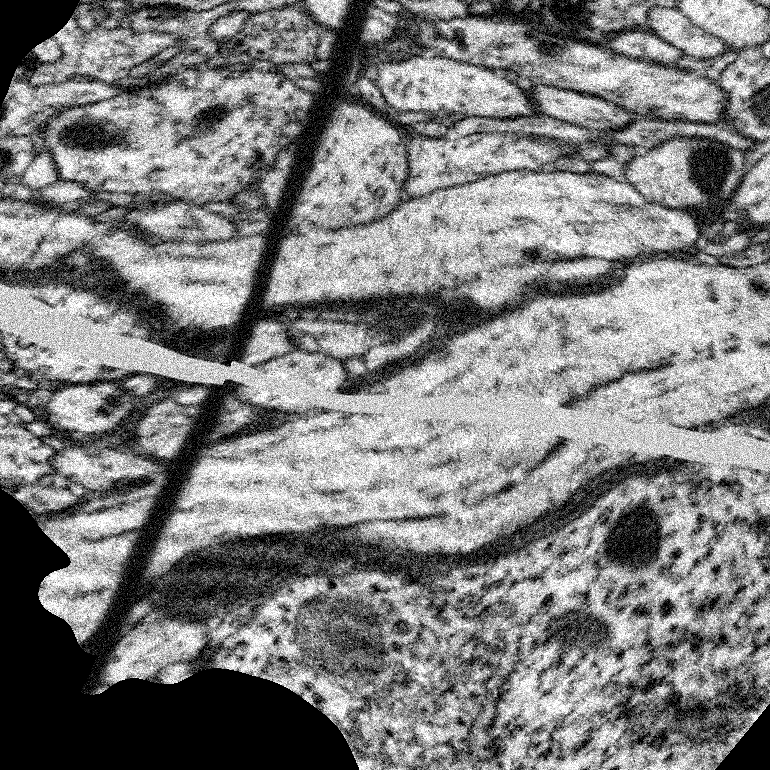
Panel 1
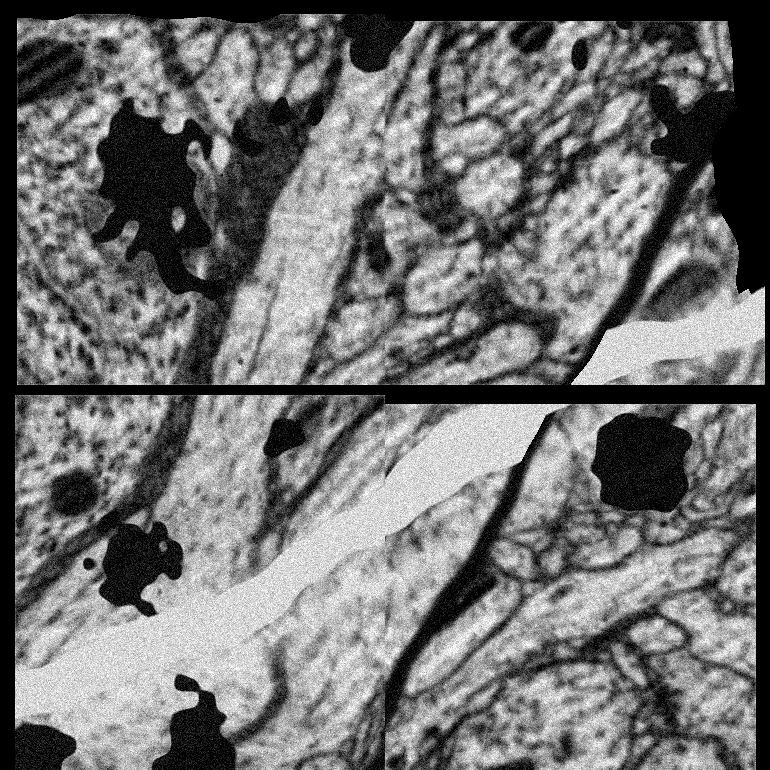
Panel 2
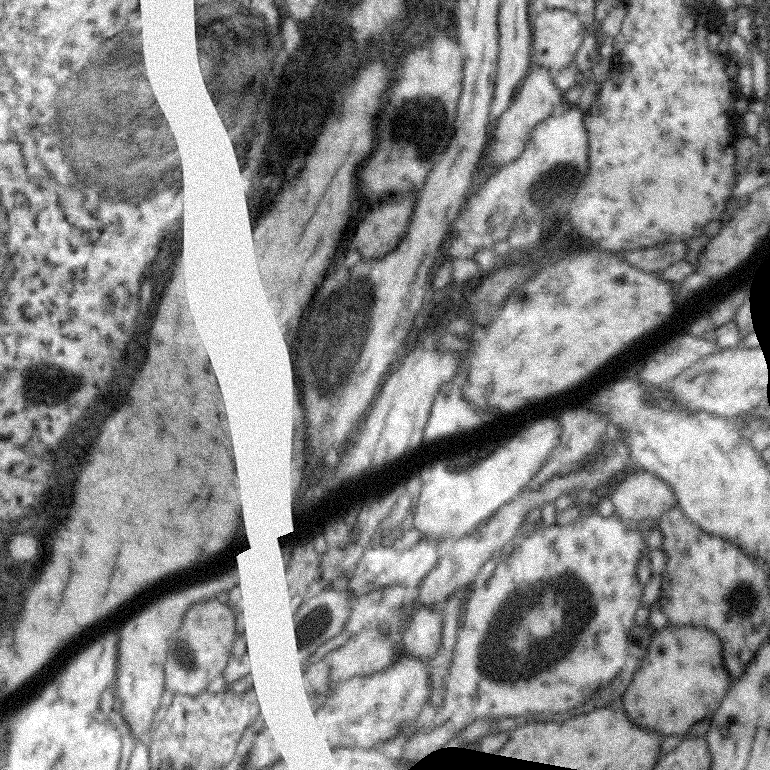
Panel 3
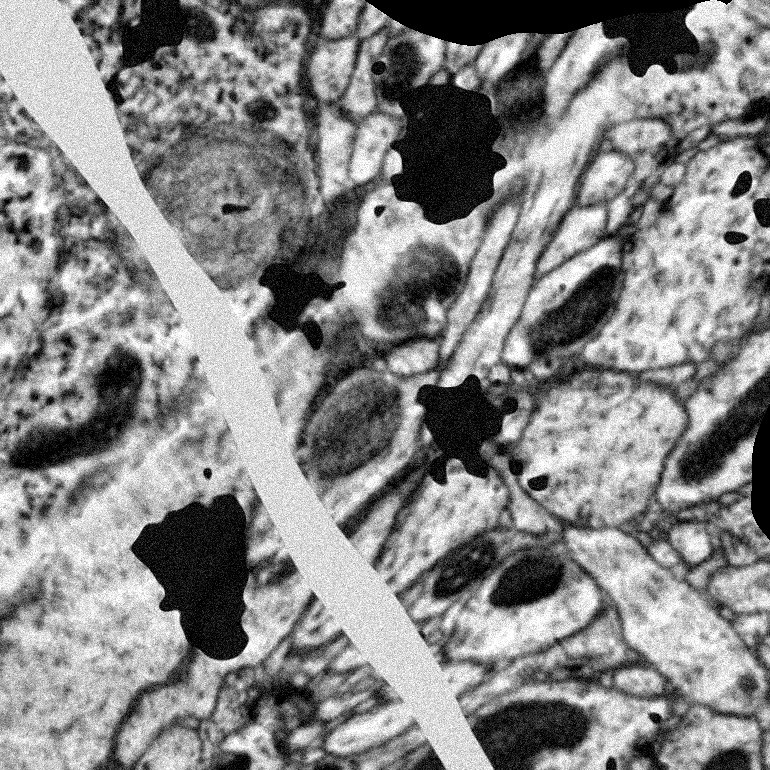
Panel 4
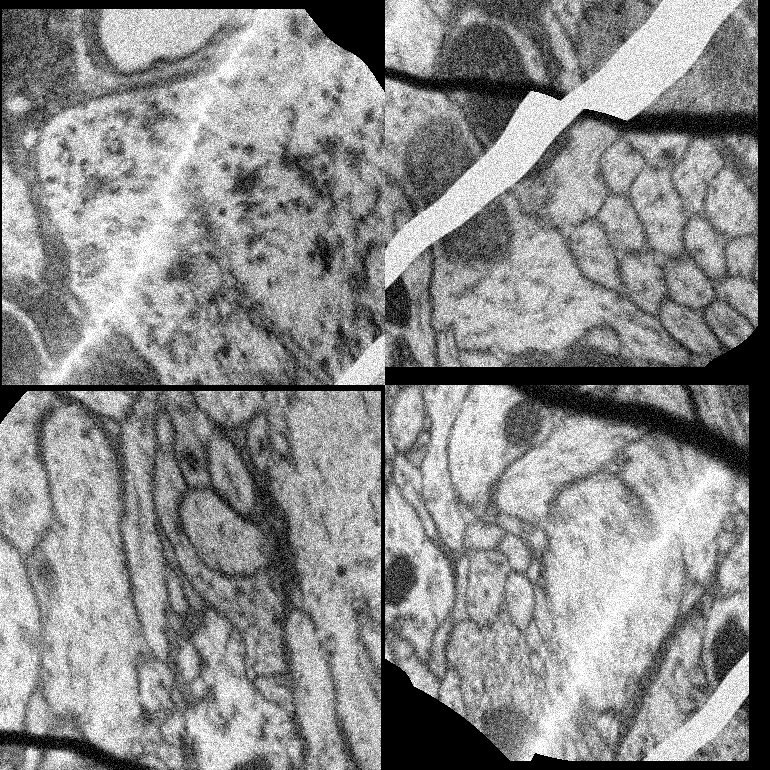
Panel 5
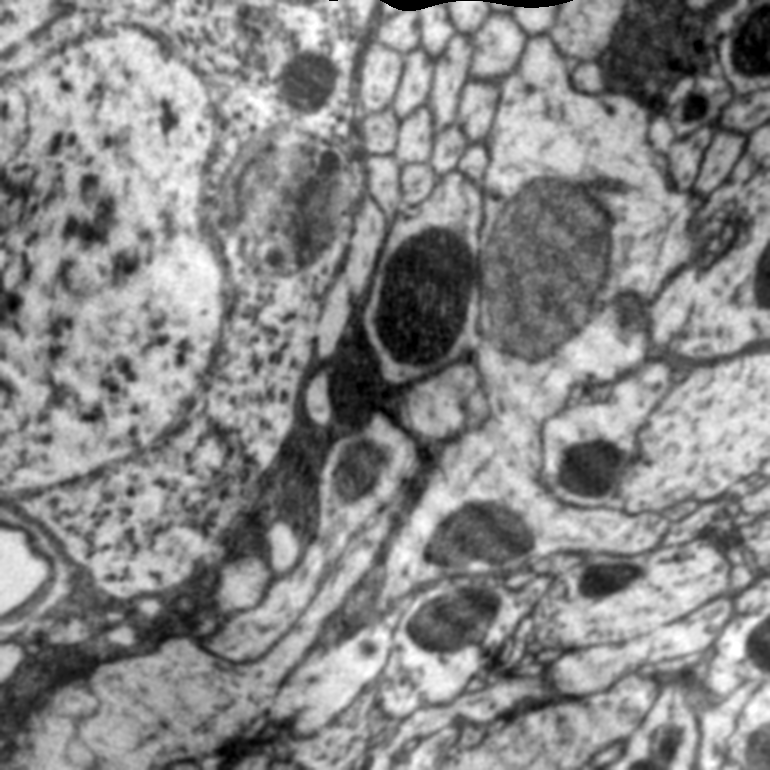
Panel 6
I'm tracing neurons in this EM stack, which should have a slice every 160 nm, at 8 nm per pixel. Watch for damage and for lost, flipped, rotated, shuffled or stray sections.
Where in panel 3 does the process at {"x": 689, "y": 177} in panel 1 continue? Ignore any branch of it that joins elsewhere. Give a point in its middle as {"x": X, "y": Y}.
{"x": 204, "y": 648}

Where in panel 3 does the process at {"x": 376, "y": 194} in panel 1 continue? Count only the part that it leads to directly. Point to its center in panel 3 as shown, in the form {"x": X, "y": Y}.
{"x": 583, "y": 338}

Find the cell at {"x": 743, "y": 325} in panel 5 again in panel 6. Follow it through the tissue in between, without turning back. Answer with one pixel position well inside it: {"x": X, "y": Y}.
{"x": 469, "y": 9}

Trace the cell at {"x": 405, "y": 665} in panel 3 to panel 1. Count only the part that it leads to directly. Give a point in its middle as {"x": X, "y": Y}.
{"x": 675, "y": 28}

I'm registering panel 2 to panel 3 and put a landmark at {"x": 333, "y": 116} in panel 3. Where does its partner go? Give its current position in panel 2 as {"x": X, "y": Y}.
{"x": 290, "y": 239}

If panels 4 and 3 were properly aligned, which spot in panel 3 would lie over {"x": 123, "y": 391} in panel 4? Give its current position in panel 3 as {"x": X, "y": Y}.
{"x": 118, "y": 317}

